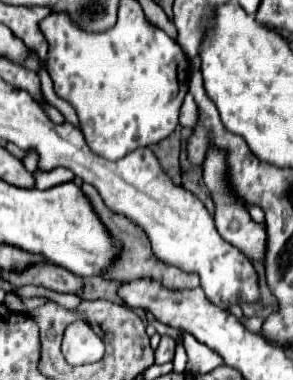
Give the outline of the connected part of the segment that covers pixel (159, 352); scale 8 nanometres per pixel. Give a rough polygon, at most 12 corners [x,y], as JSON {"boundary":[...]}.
{"boundary":[[162,336],[156,348],[156,364],[172,362],[174,338]]}

